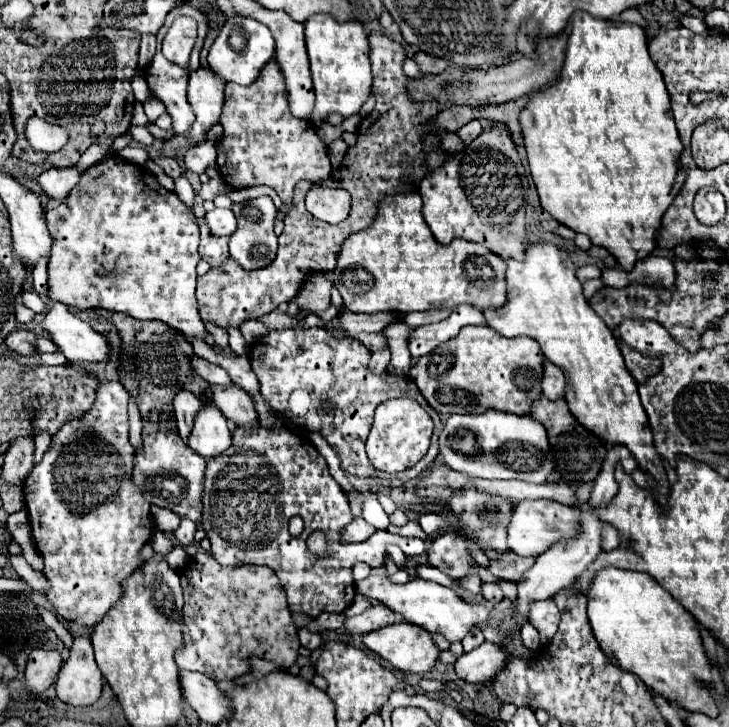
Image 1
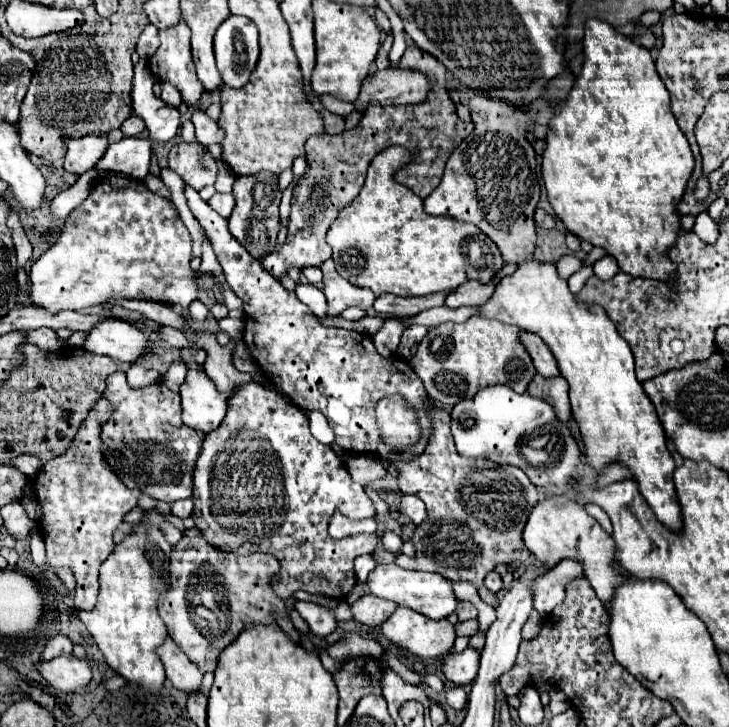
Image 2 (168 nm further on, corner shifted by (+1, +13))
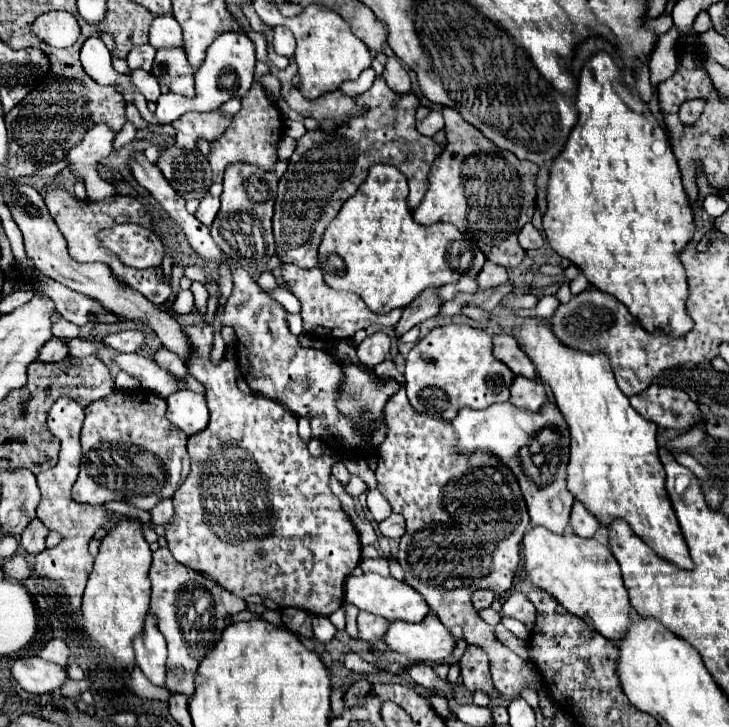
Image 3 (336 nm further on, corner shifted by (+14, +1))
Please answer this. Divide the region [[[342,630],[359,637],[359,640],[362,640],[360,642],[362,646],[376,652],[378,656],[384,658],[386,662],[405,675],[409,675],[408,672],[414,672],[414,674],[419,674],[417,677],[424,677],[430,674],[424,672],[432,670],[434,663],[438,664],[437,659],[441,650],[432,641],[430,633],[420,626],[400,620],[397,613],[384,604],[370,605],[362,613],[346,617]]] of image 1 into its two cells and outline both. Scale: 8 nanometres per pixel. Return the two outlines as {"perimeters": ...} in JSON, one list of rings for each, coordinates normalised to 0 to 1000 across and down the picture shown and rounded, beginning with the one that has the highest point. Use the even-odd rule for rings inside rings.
{"perimeters":[[[[521,829],[514,834],[508,832],[503,839],[498,839],[491,846],[475,849],[469,867],[494,876],[512,867],[542,858],[546,851],[545,843]]],[[[549,851],[542,858],[535,858],[534,861],[520,864],[520,867],[512,867],[495,873],[492,880],[497,880],[494,883],[497,889],[506,891],[510,897],[516,897],[519,902],[527,905],[543,922],[549,922],[556,928],[561,928],[560,924],[568,924],[568,927],[575,927],[572,931],[582,931],[590,927],[582,924],[593,922],[595,912],[601,913],[599,906],[605,895],[597,887],[597,883],[593,882],[594,879],[586,867]]]]}

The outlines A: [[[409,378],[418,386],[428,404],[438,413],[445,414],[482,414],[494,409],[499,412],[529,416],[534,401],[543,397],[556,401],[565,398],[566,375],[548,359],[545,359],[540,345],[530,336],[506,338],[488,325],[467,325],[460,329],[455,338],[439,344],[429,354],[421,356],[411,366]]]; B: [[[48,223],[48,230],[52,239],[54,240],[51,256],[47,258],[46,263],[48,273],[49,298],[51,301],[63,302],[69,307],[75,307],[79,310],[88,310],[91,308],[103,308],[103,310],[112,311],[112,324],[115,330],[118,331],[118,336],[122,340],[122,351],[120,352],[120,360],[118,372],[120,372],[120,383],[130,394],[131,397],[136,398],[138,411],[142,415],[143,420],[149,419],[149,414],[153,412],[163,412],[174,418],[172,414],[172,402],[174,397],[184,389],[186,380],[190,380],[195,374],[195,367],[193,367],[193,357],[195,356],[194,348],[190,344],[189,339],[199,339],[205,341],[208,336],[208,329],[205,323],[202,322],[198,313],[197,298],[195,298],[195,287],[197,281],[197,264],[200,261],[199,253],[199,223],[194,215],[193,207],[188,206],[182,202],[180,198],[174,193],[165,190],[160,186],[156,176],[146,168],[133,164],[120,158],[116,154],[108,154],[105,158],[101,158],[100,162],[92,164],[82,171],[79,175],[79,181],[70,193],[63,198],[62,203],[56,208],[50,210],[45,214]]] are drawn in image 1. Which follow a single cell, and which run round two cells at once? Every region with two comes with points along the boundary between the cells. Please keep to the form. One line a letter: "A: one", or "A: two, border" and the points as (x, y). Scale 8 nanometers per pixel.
A: two, border (545, 359), (540, 385), (543, 396)
B: two, border (112, 313), (120, 311), (137, 319), (159, 319), (177, 329), (188, 339)

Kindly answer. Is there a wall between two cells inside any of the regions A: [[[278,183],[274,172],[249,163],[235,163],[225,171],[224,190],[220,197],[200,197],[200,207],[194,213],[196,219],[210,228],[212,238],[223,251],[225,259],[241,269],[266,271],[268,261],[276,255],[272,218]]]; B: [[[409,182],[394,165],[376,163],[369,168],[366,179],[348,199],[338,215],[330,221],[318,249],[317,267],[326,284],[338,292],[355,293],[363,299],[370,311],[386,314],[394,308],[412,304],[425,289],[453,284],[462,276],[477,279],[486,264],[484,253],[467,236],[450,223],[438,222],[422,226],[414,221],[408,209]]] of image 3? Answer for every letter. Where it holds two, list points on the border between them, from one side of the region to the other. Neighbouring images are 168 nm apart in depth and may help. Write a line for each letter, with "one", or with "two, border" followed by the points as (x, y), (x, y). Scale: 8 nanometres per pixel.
A: two, border (219, 197), (220, 206), (210, 227)
B: one

